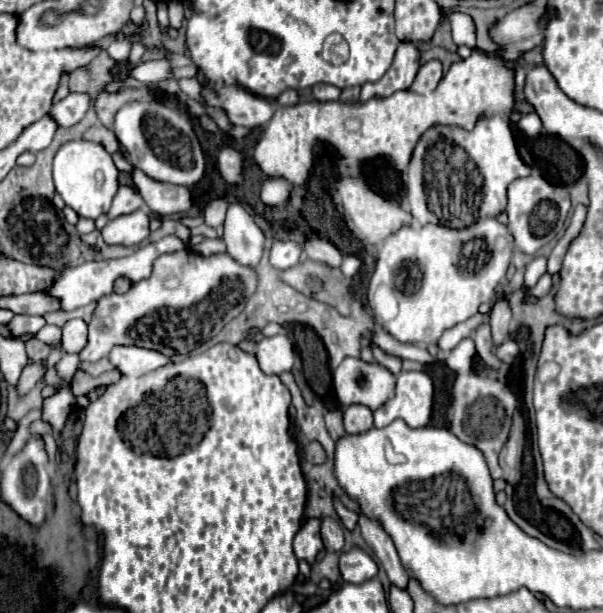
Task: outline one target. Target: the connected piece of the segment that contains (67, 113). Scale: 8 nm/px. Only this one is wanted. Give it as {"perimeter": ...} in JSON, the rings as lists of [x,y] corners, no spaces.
{"perimeter":[[[72,92],[64,100],[60,100],[58,104],[52,104],[50,114],[58,122],[58,126],[68,128],[68,126],[74,126],[76,122],[80,122],[86,116],[90,106],[92,106],[90,94]]]}

